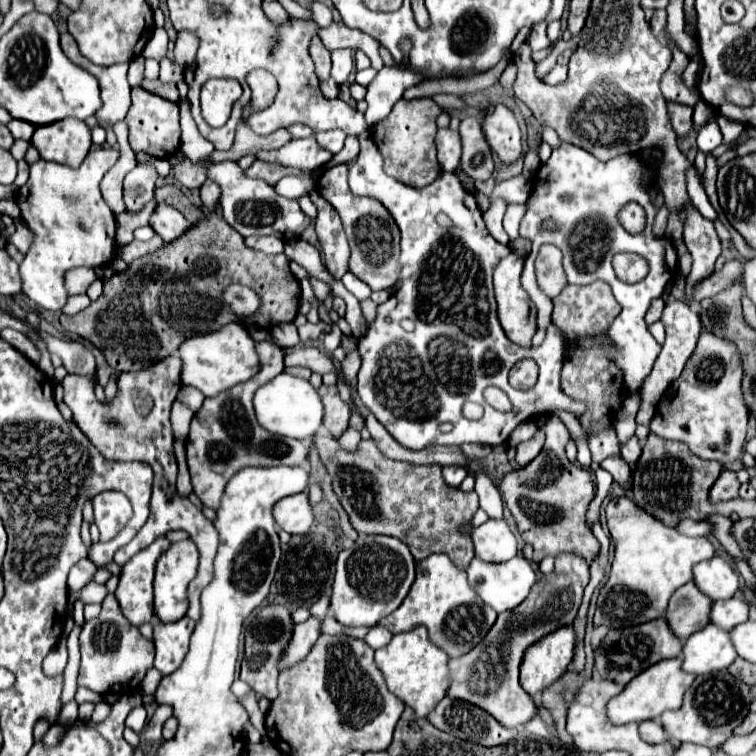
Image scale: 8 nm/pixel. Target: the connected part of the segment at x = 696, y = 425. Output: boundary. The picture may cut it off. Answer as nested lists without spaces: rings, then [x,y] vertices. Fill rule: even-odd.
[[[707,332],[701,334],[695,352],[685,364],[681,376],[669,386],[649,428],[665,440],[681,440],[703,460],[729,464],[743,454],[749,412],[741,394],[741,360],[735,344],[719,340]]]

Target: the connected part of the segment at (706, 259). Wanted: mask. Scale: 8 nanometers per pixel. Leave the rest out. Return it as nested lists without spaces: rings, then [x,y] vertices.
[[[695,208],[687,212],[687,224],[683,232],[683,242],[693,256],[693,268],[687,276],[687,302],[693,306],[693,294],[699,284],[715,272],[715,260],[721,254],[721,240],[715,232],[711,220],[705,220]]]

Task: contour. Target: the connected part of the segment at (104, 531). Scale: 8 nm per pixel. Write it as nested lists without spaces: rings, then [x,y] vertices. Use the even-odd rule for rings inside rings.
[[[103,492],[93,498],[95,524],[101,532],[99,542],[111,540],[129,520],[131,504],[121,492]]]

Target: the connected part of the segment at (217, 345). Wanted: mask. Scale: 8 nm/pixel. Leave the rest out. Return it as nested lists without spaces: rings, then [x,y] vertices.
[[[227,324],[227,328],[221,328],[219,332],[191,338],[187,344],[183,344],[183,348],[179,348],[179,354],[183,360],[181,382],[185,386],[195,386],[209,398],[233,388],[235,384],[251,380],[259,372],[255,340],[241,324]]]

